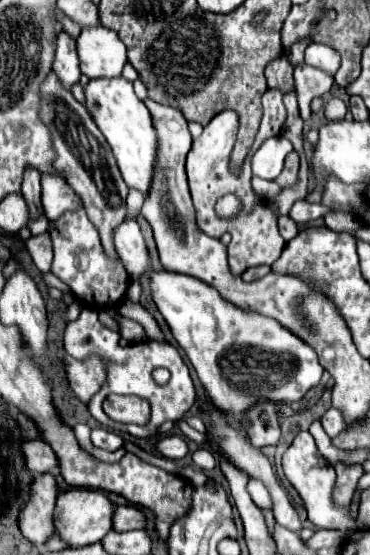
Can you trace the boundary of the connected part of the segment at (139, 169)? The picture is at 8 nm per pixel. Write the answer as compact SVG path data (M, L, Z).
M124 77L90 79L88 85L84 87L84 99L86 99L86 109L90 111L94 123L98 125L108 145L112 147L112 153L118 161L126 185L148 193L148 187L152 183L152 167L156 165L158 139L152 127L150 111L136 97L132 83Z

